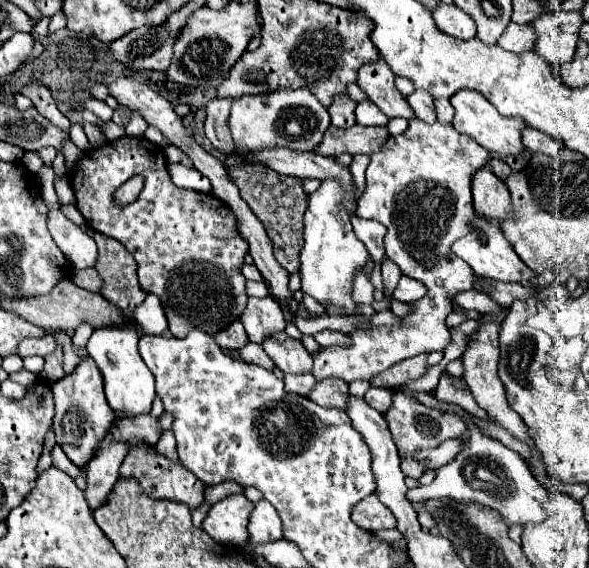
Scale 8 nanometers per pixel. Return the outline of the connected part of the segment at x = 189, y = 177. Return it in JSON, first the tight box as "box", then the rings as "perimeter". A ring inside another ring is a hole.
{"box":[168,165,210,193],"perimeter":[[[168,165],[168,173],[172,177],[172,183],[182,189],[192,189],[198,193],[210,193],[210,181],[208,177],[202,177],[196,169],[188,169],[182,165]]]}

